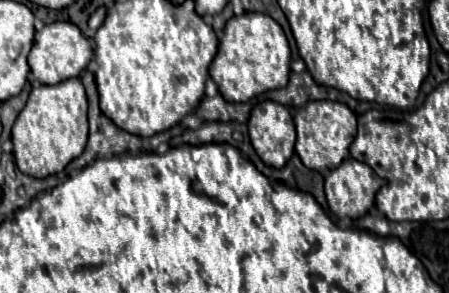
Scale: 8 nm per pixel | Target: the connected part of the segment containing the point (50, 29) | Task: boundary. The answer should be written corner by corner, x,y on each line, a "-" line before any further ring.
56,21
56,23
50,23
42,31
36,33
32,51
28,55
28,65
30,65
34,77
40,83
54,85
54,83
66,81
70,77
78,77
86,69
86,65
92,59
92,55
94,53
92,53
90,41
82,35
82,31
74,23

